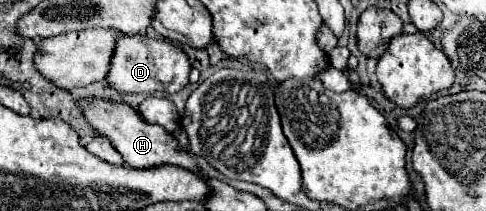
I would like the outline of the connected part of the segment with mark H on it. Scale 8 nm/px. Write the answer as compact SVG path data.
M101 97L77 99L77 105L81 107L87 125L97 135L107 137L111 141L111 145L121 153L123 161L129 167L147 169L147 167L153 167L153 165L173 163L173 165L181 165L181 167L187 167L187 169L199 173L193 155L189 155L187 151L183 151L179 147L177 139L171 133L167 133L163 127L153 125L153 123L147 123L135 107L131 107L127 103L115 103L115 101L109 101L109 99L101 99Z

